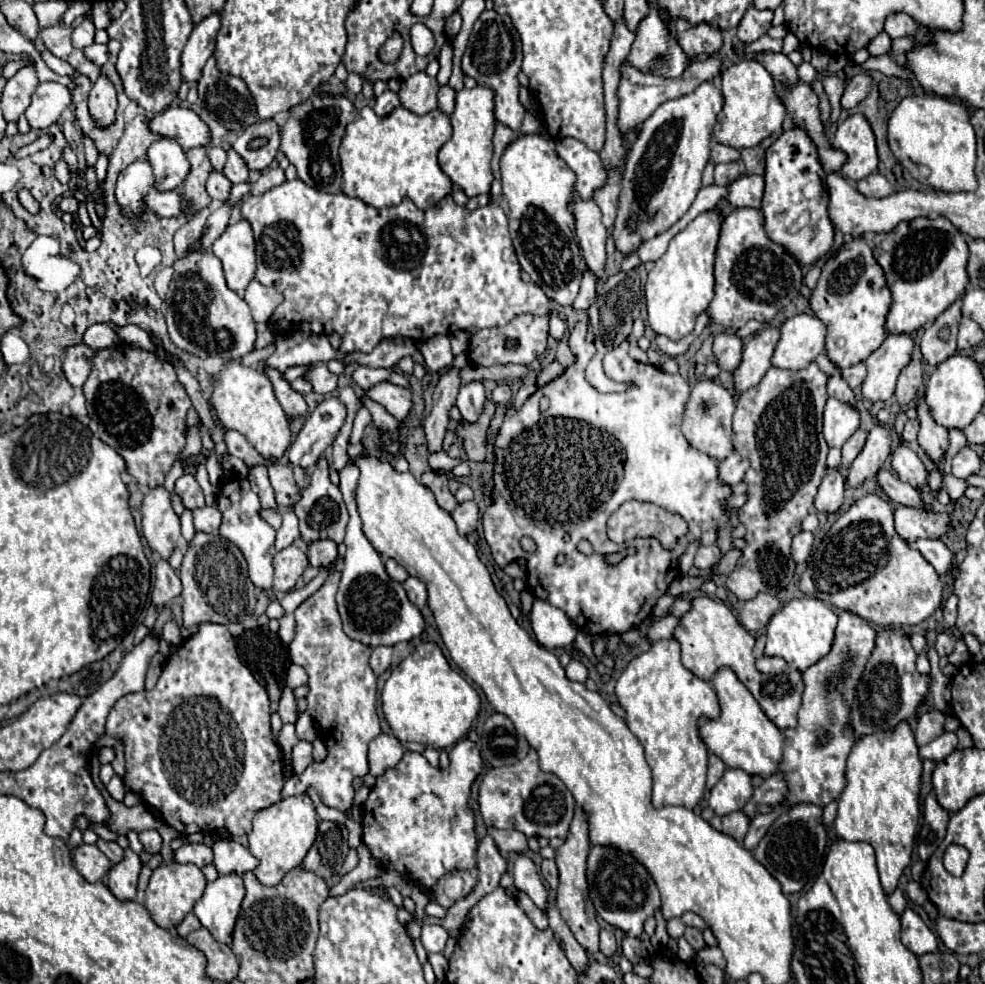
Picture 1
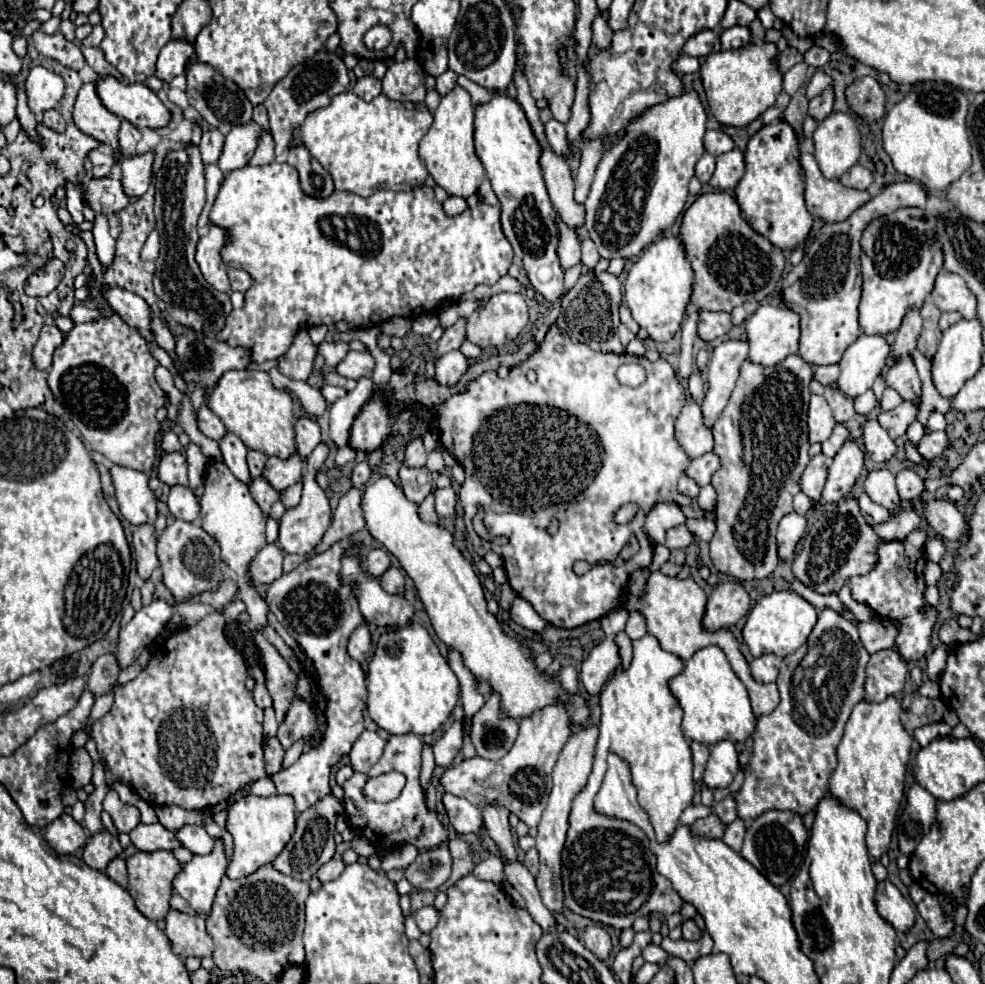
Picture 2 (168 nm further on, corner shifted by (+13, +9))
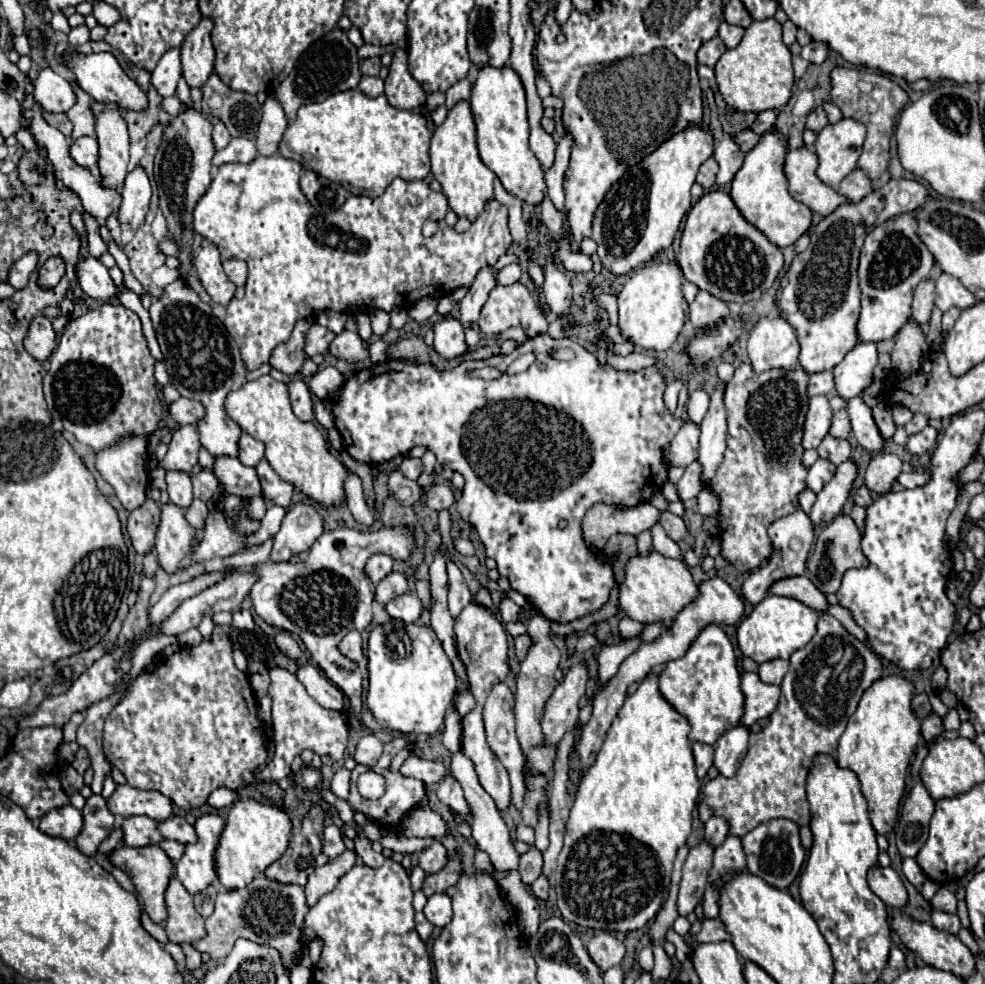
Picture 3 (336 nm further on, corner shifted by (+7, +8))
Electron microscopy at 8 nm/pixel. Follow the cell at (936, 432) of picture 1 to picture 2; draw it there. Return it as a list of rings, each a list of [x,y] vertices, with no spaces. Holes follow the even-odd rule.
[[[904,358],[900,362],[896,362],[888,372],[886,372],[886,384],[890,388],[894,388],[904,400],[920,406],[920,378],[916,372],[916,366],[912,362],[912,358]]]

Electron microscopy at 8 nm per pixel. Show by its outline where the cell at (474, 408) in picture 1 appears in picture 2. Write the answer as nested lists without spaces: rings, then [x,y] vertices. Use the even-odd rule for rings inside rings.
[[[454,350],[436,360],[436,380],[442,386],[456,386],[458,380],[466,374],[468,360],[462,356],[462,352]]]

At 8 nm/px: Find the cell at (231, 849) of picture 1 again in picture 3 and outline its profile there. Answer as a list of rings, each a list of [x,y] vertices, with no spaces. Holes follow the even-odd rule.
[[[172,815],[164,821],[160,821],[158,829],[166,839],[174,839],[178,843],[194,843],[196,841],[194,827],[180,815]]]

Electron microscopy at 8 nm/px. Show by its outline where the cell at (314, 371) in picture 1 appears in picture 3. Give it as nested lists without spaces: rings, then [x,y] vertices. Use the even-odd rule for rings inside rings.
[[[306,317],[304,321],[296,321],[292,333],[290,333],[290,339],[276,345],[276,349],[272,351],[272,357],[270,357],[270,367],[272,369],[278,369],[286,375],[296,375],[300,369],[302,369],[302,363],[304,363],[304,335],[306,331],[310,329],[310,325],[314,323],[314,317]]]

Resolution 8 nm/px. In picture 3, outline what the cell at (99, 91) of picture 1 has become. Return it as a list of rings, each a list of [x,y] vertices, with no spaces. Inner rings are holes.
[[[104,111],[96,121],[98,137],[98,169],[102,185],[120,189],[128,173],[128,129],[120,111]]]

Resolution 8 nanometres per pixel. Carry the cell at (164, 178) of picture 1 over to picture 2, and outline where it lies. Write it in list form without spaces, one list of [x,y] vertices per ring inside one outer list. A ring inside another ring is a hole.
[[[154,152],[128,156],[122,162],[122,186],[128,196],[140,198],[150,182],[152,182],[152,164],[154,164]]]

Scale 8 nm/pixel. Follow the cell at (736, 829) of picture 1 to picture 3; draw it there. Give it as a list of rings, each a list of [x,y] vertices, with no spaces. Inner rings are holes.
[[[706,841],[690,849],[688,859],[682,867],[682,881],[680,881],[678,901],[676,901],[678,915],[686,917],[688,913],[692,913],[696,903],[704,897],[706,877],[712,867],[712,855],[714,855],[714,847],[710,847]]]

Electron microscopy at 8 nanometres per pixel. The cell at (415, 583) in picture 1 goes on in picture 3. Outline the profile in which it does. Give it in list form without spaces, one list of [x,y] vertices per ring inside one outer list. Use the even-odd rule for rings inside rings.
[[[390,573],[388,577],[384,577],[378,585],[376,585],[376,597],[374,601],[380,605],[386,605],[388,601],[392,601],[394,597],[402,595],[408,591],[408,581],[402,573]]]

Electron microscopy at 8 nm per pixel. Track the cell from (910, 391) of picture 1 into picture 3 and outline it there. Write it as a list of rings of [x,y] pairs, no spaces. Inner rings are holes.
[[[928,277],[918,283],[914,289],[914,303],[912,303],[912,319],[920,325],[930,321],[930,311],[934,307],[934,279]]]

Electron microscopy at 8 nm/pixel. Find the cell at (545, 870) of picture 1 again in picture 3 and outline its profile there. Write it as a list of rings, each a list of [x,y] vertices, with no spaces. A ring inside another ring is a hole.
[[[530,849],[520,855],[520,877],[524,885],[530,885],[536,881],[542,873],[542,853],[538,849]]]

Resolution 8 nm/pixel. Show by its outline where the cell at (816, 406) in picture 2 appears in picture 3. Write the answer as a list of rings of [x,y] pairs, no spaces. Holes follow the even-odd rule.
[[[826,395],[812,397],[804,421],[804,437],[802,437],[804,449],[816,449],[820,445],[824,435],[828,435],[830,419],[832,419],[832,409],[828,397]]]

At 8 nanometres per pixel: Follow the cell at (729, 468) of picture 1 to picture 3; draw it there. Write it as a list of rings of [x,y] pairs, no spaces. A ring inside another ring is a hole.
[[[694,461],[692,465],[688,465],[688,467],[686,467],[684,475],[682,475],[682,477],[680,477],[680,481],[676,483],[676,493],[678,493],[680,501],[692,499],[692,497],[696,497],[696,495],[700,493],[700,489],[702,489],[700,471],[702,471],[702,467],[700,467],[700,463],[698,463],[698,461]]]

